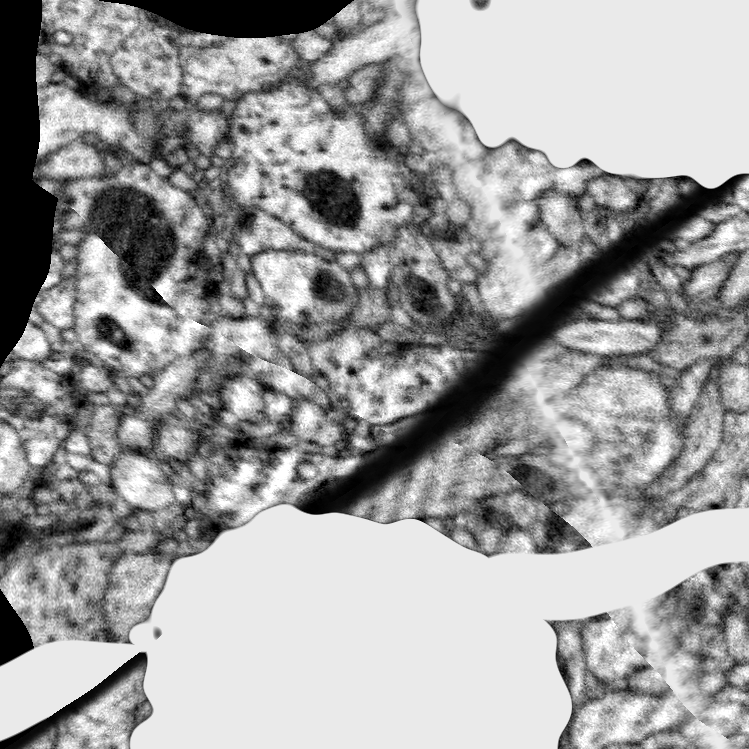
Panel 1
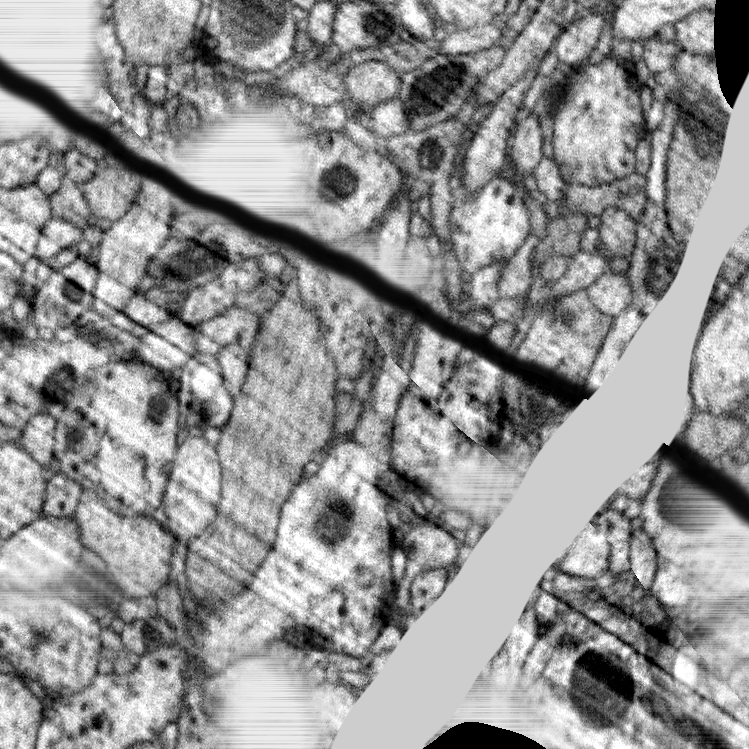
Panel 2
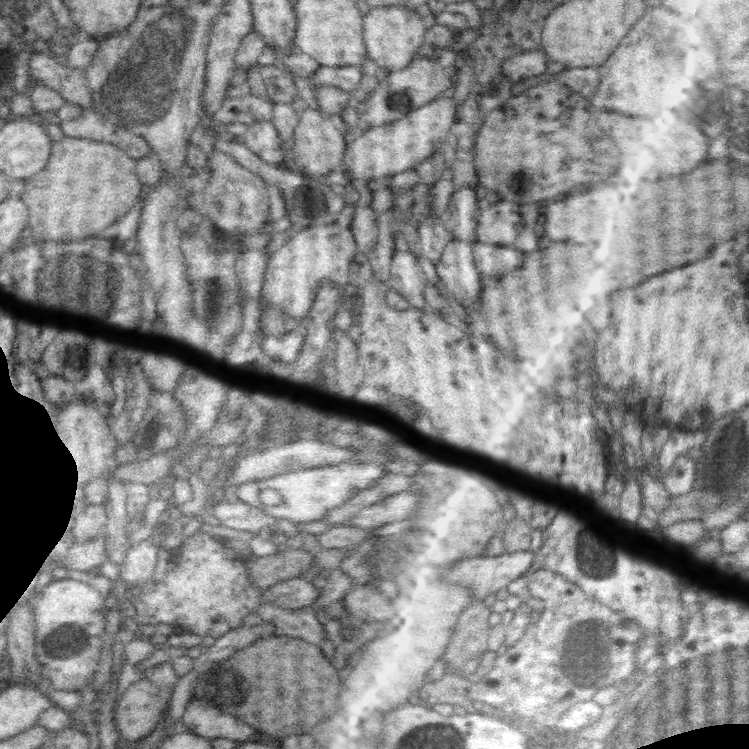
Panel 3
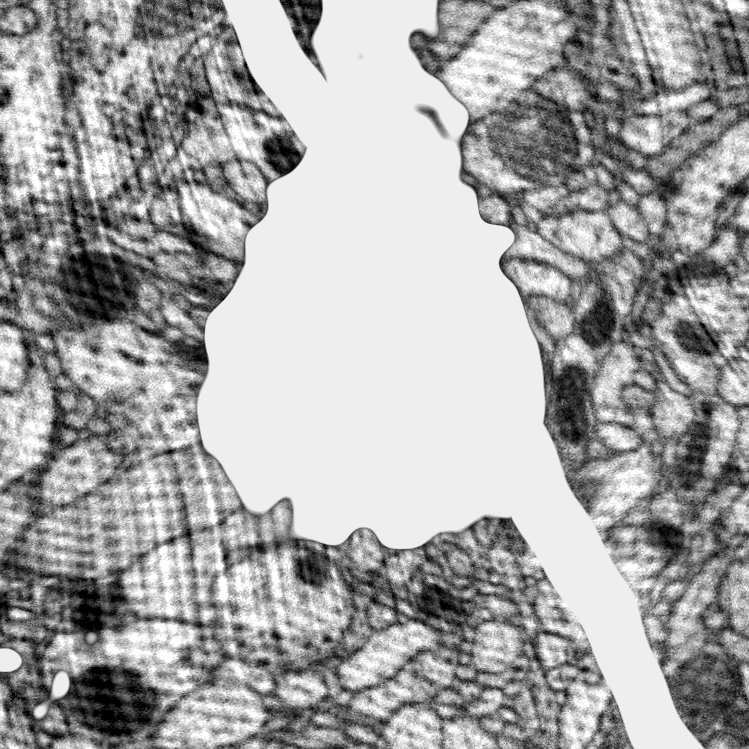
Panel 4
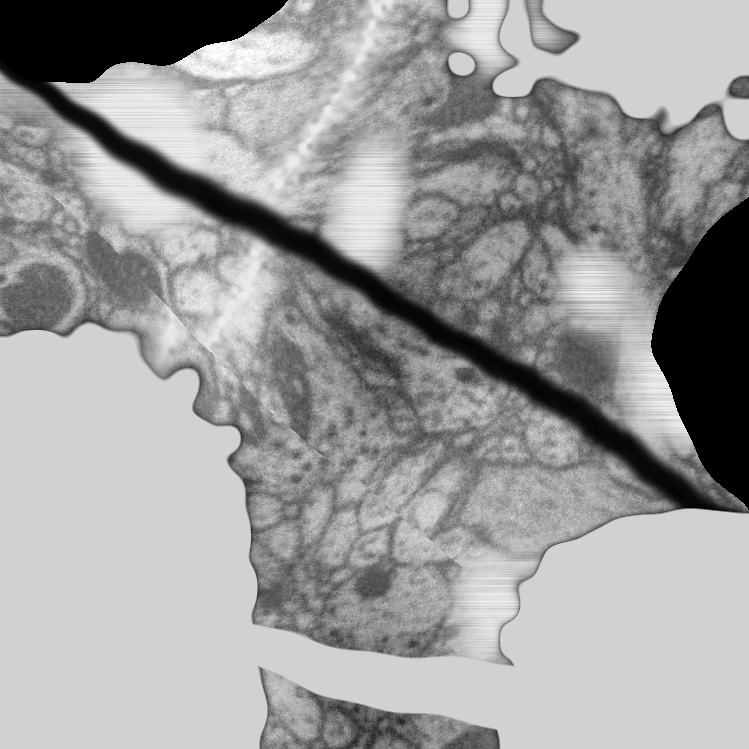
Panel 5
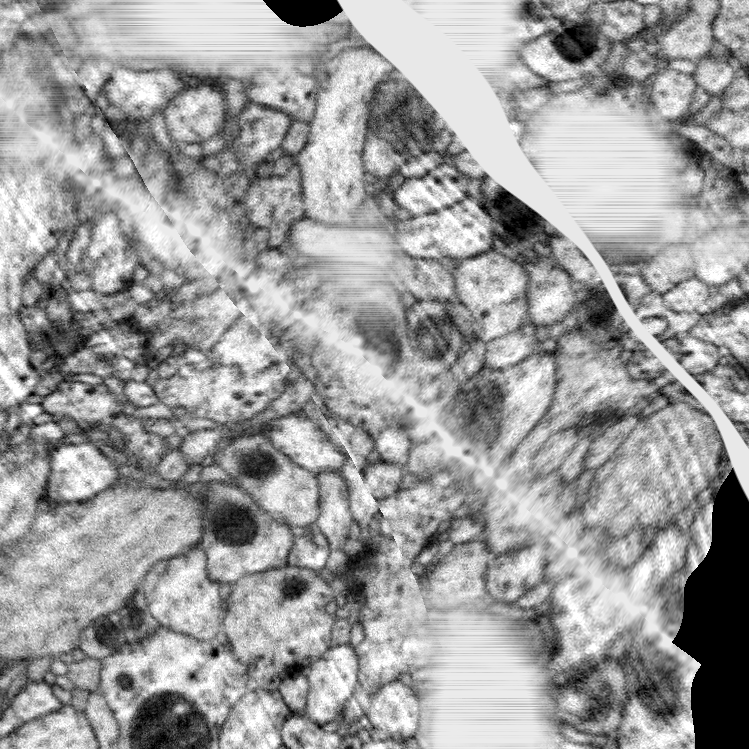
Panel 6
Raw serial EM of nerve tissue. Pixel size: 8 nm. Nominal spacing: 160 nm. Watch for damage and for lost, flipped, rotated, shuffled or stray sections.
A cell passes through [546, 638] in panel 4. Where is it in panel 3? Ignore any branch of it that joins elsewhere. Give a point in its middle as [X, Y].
[263, 140]

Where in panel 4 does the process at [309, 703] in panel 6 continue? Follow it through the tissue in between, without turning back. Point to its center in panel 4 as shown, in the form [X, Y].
[384, 653]

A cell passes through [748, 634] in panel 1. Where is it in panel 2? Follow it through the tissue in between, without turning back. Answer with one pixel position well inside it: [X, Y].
[213, 107]

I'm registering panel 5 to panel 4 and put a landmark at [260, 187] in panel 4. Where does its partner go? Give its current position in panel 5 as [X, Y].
[427, 224]

